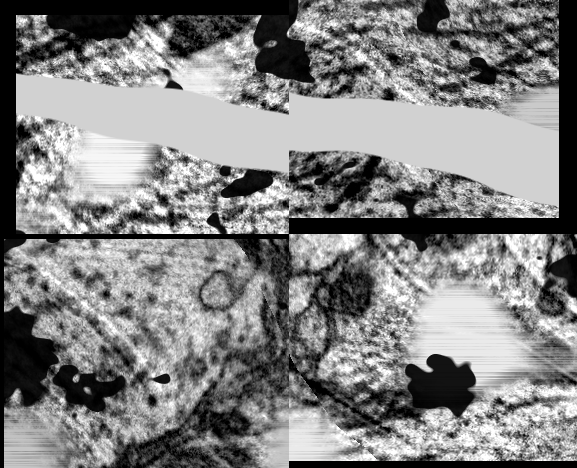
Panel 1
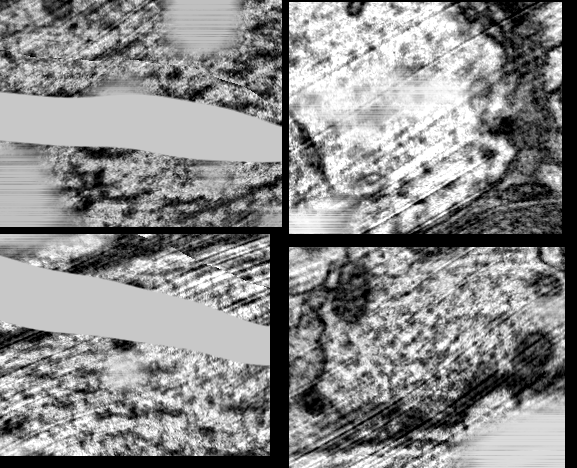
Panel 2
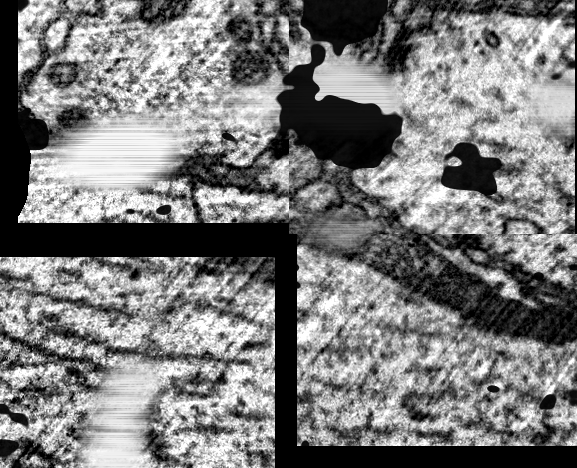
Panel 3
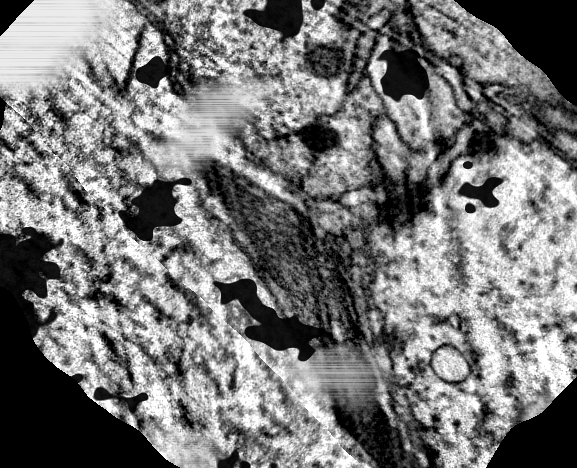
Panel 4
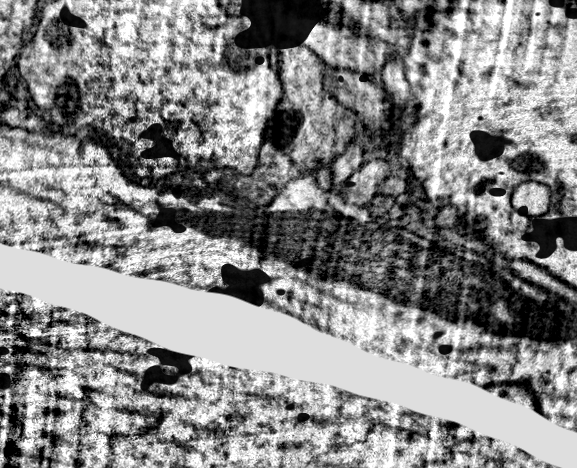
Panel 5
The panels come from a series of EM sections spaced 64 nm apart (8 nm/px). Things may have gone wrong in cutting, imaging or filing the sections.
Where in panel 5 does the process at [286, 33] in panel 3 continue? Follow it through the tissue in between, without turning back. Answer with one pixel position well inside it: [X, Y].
[355, 33]

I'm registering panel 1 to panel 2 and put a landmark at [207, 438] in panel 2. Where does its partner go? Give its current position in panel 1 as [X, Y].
[247, 221]

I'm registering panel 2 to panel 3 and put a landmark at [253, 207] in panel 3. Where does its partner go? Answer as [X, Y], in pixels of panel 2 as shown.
[341, 464]

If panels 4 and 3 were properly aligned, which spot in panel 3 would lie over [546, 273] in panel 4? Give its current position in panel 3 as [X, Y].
[521, 96]

